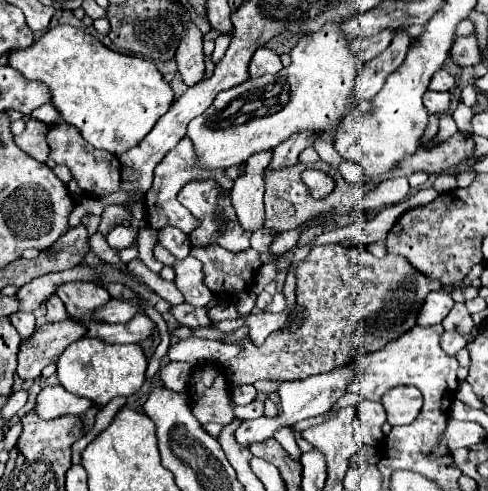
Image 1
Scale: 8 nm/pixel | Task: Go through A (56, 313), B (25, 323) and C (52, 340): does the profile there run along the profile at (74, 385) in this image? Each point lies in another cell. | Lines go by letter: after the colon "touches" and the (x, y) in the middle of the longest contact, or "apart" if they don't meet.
A: apart
B: apart
C: touches (66, 347)

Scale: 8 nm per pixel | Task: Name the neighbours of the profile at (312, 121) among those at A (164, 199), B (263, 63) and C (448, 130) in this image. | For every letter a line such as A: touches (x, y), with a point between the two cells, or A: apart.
A: touches (192, 147)
B: touches (266, 73)
C: apart

